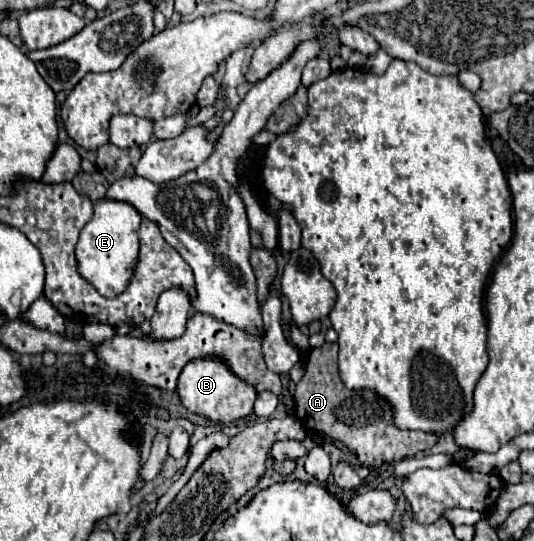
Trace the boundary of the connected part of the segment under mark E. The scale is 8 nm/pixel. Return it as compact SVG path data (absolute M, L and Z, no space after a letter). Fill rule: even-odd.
M103 198L95 204L93 218L81 230L75 252L79 272L85 280L91 280L91 284L95 284L95 288L107 298L123 292L127 280L131 280L131 272L139 254L139 224L141 214L131 204Z

